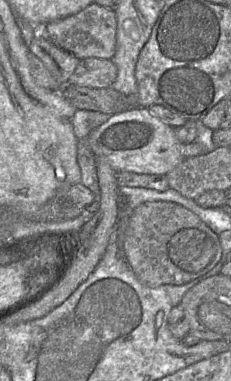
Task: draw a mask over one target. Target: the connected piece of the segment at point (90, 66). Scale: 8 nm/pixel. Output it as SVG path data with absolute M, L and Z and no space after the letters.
M88 57L80 60L69 83L90 88L108 88L117 74L117 66L111 59Z

